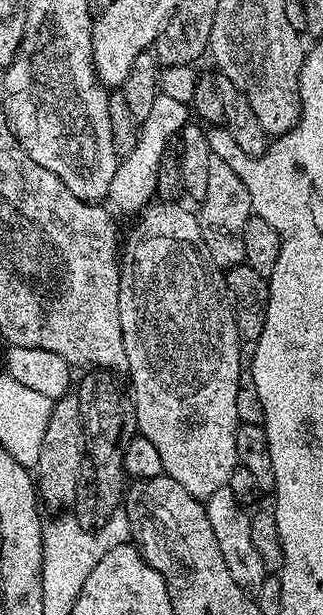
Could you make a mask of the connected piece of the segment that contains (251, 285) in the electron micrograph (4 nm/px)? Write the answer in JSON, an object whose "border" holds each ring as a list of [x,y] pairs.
{"border":[[[247,263],[236,264],[225,272],[225,290],[229,293],[229,301],[233,303],[235,326],[239,330],[239,390],[235,394],[235,414],[243,424],[264,425],[263,401],[259,398],[259,390],[255,390],[253,377],[253,359],[257,353],[259,334],[263,334],[263,322],[267,318],[267,302],[269,301],[269,281],[259,275]]]}

